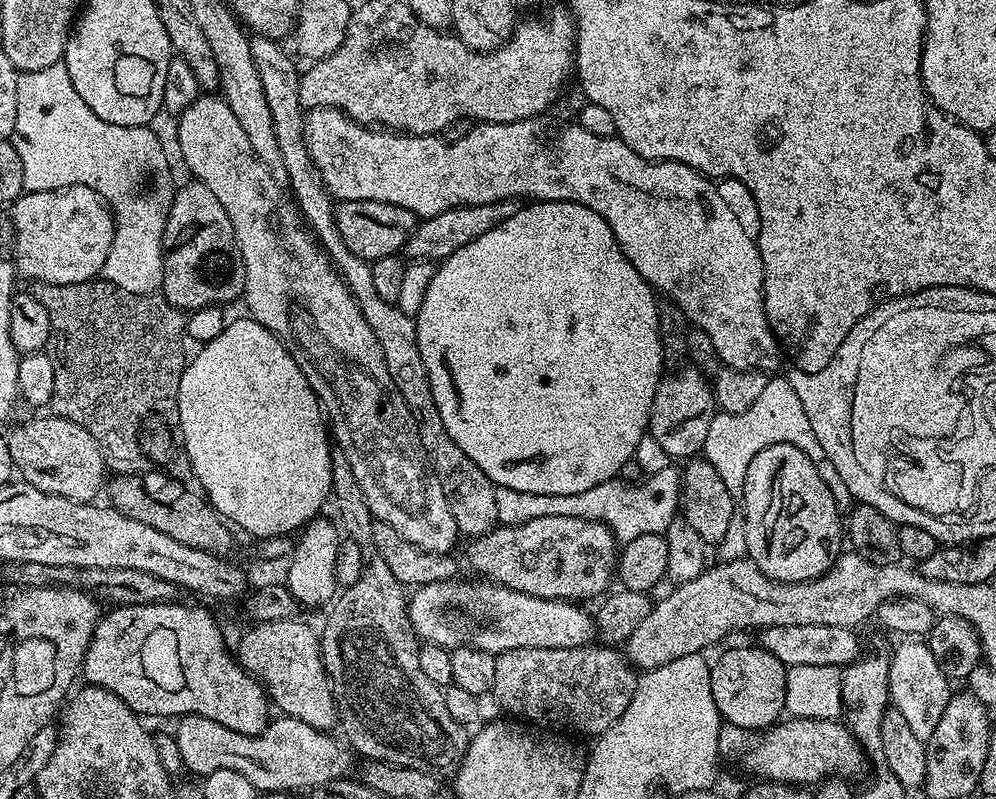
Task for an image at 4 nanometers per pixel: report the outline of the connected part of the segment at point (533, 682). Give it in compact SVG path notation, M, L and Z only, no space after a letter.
M596 647L559 648L558 650L519 648L499 653L496 656L494 686L491 693L500 703L501 709L517 721L527 722L544 730L564 732L560 734L571 734L573 737L599 738L610 730L610 726L614 726L614 722L618 722L618 718L622 718L622 714L626 714L626 706L630 706L630 698L634 698L638 672L615 647Z

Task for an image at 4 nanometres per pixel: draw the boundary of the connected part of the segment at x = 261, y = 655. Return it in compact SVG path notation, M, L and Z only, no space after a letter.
M300 618L266 620L251 627L234 648L240 665L263 683L271 703L275 707L277 704L283 715L306 722L306 726L314 726L320 732L332 732L339 725L340 715L320 653L317 629L303 624Z

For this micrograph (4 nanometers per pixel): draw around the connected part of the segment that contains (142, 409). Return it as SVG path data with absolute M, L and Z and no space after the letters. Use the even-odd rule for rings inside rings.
M97 278L78 282L77 284L37 284L31 285L30 291L46 306L50 314L50 355L54 362L54 394L52 395L51 411L57 416L66 418L78 426L82 426L89 434L100 443L101 448L109 457L112 456L120 464L125 464L125 469L136 474L144 472L165 472L176 480L189 479L192 476L192 463L188 452L184 448L184 435L180 429L180 415L178 414L178 386L182 382L182 374L186 363L184 356L184 342L186 343L187 317L179 308L169 302L163 294L130 294L130 290L122 290L122 286L114 286L108 280Z

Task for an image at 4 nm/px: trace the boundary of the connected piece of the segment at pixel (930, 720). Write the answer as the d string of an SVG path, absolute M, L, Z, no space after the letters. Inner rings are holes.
M912 638L907 642L900 642L896 653L891 653L888 661L888 698L891 707L906 718L911 732L925 742L934 734L938 722L942 719L942 710L946 710L946 702L950 702L954 688L942 674L934 654L930 654L927 643Z

